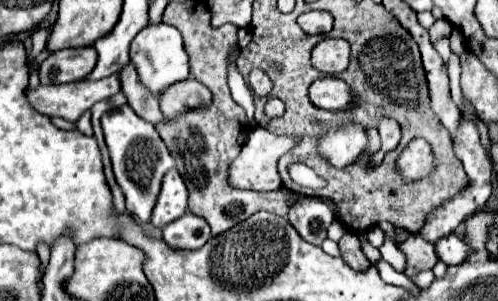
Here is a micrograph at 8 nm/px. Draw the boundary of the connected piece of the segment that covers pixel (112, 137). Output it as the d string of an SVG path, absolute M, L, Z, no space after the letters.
M128 104L106 112L102 116L102 130L110 150L116 182L120 184L126 198L126 210L140 222L148 222L156 196L160 192L162 176L168 172L168 168L174 166L174 158L160 140L154 124L142 120Z

